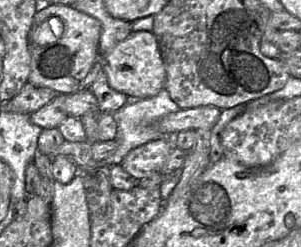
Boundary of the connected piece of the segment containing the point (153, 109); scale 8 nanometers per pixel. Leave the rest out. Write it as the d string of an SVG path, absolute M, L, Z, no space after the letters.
M165 88L152 97L138 100L130 99L124 106L113 113L113 117L117 123L117 134L114 140L117 141L118 146L115 152L105 159L106 165L120 165L129 151L149 141L175 136L159 131L156 123L165 115L179 110L181 108L172 100Z

